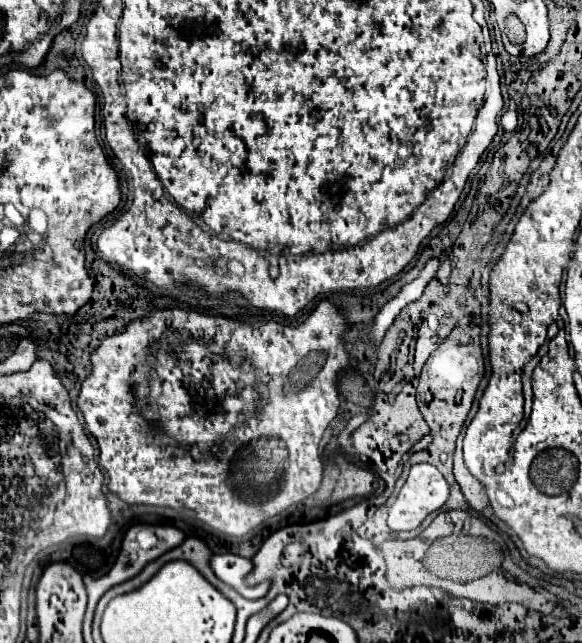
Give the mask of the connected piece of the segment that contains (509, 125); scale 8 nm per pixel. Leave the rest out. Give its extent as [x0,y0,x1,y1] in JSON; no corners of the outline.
[500,110,518,132]

